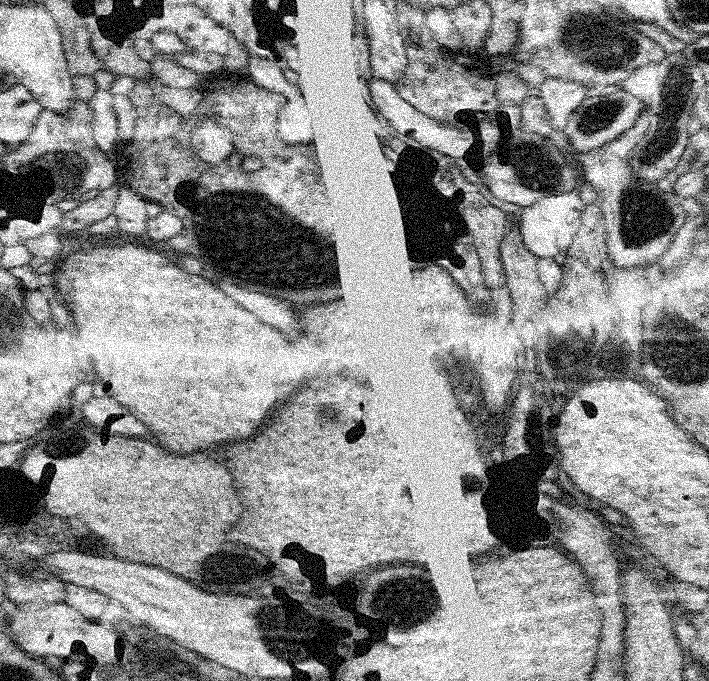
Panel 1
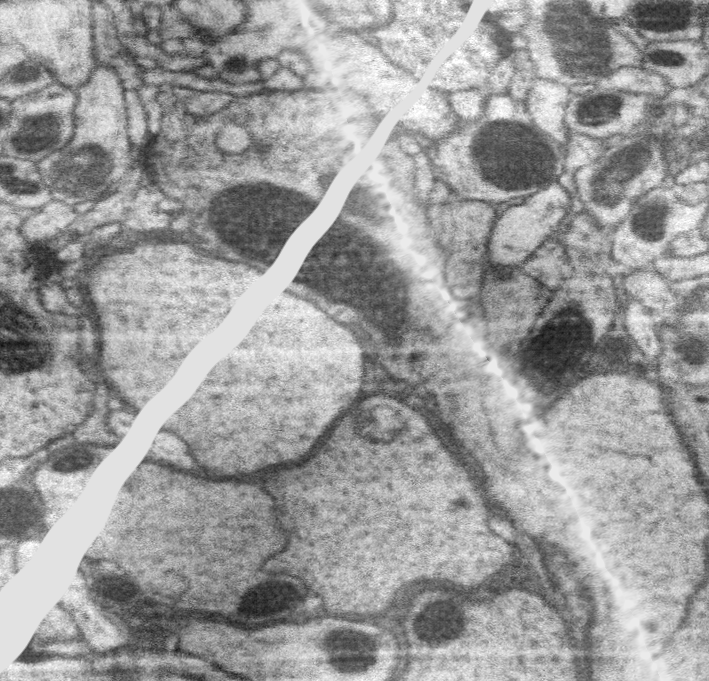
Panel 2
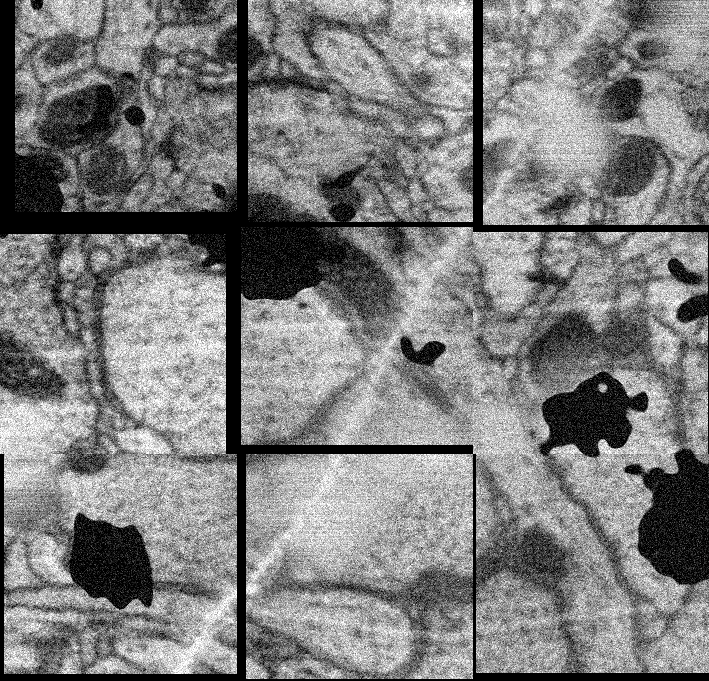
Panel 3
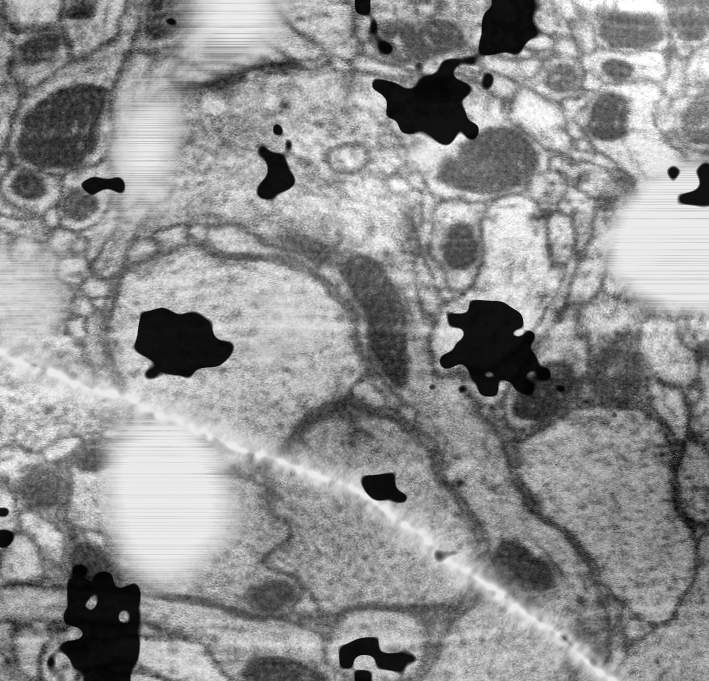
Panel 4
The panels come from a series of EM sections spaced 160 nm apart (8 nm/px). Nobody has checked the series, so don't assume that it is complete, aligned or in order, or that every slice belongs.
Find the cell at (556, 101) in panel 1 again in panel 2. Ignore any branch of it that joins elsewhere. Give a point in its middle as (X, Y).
(548, 100)

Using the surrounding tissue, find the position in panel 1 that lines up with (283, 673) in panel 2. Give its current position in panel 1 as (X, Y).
(244, 647)

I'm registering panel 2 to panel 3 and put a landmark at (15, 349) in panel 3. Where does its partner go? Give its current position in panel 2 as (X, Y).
(19, 330)

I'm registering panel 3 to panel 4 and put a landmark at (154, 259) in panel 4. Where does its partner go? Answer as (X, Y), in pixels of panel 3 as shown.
(142, 268)

